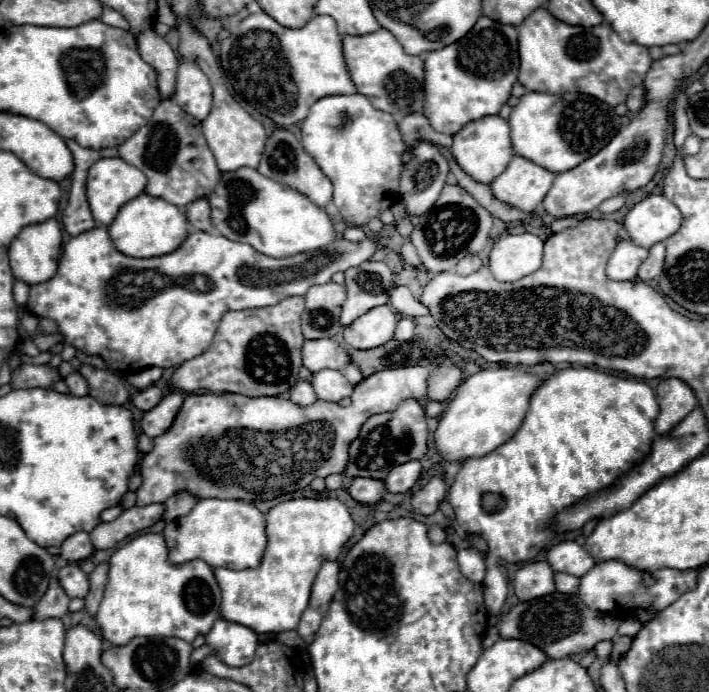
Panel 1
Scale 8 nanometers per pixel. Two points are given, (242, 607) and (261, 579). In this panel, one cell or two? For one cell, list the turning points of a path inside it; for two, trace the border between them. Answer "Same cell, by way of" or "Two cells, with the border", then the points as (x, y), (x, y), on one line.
Same cell, by way of (244, 596)

